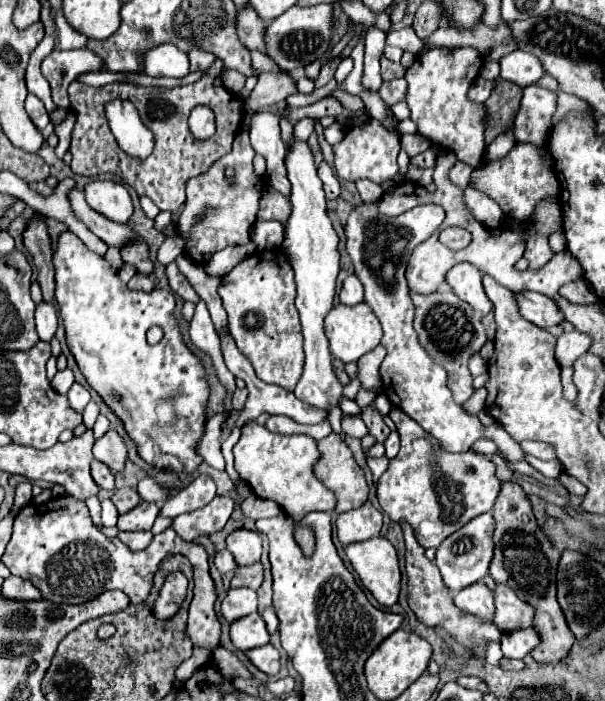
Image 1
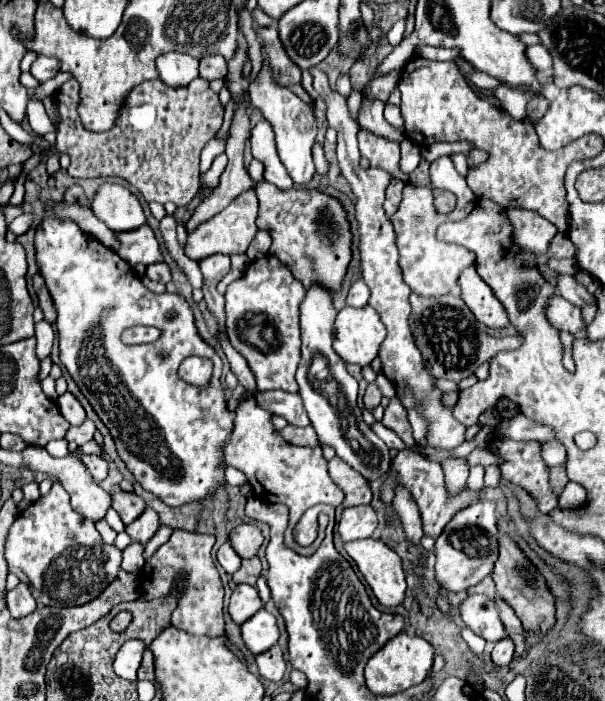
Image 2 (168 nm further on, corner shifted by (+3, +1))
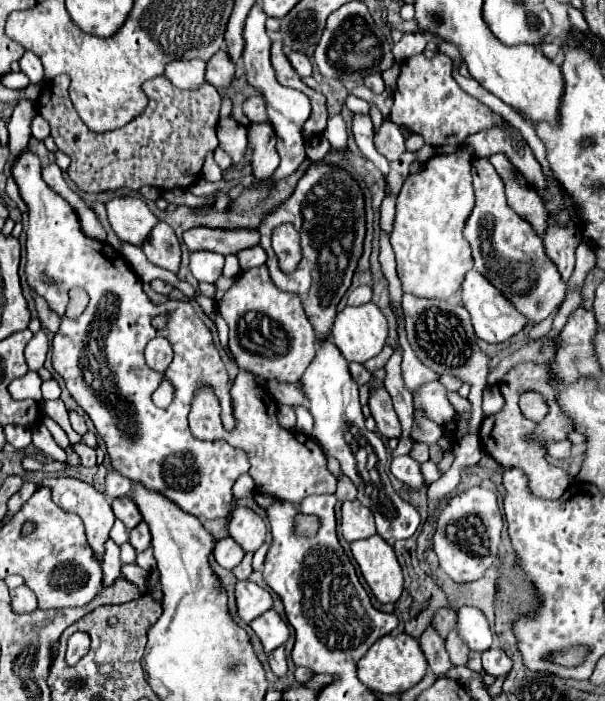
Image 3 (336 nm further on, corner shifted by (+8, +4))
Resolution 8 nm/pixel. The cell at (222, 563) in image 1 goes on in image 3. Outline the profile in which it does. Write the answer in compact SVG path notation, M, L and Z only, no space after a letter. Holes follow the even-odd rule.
M224 537L224 539L216 541L214 557L216 557L216 561L218 561L220 567L224 567L224 569L234 569L234 567L242 561L244 551L240 549L240 545L238 545L232 537Z

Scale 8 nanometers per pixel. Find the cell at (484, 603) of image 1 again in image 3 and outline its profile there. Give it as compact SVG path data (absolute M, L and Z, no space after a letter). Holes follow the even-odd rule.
M470 605L458 611L458 629L472 651L486 651L492 645L492 631L486 615Z

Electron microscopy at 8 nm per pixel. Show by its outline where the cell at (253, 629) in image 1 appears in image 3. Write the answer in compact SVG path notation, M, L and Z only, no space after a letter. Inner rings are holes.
M268 609L260 617L256 617L250 623L250 627L258 635L258 639L260 639L260 643L262 643L262 647L264 647L266 653L270 653L272 649L284 645L286 639L290 637L288 625L282 621L282 617L274 609Z

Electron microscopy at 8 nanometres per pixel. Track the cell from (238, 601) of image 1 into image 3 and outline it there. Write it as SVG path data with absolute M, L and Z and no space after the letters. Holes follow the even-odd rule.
M238 581L234 593L236 593L238 617L244 623L250 623L252 619L256 619L258 615L262 615L272 607L270 593L252 581Z

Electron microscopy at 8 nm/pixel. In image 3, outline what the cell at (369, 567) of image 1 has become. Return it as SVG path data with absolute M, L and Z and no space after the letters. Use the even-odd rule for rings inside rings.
M378 535L356 541L350 549L374 597L380 603L396 603L402 593L404 579L394 549Z

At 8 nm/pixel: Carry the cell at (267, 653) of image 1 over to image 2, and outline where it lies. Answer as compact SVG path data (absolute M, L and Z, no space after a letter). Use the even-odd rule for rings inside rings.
M273 646L271 650L263 652L257 656L257 666L259 666L259 674L267 680L279 682L285 674L285 658L279 646Z

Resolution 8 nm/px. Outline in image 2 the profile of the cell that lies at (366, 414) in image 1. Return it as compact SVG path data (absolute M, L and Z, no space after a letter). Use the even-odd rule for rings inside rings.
M371 382L371 384L367 386L367 392L365 392L365 396L363 396L363 402L365 402L365 408L367 408L367 410L373 410L375 406L379 406L381 398L383 398L383 394L381 394L379 386L377 386L375 382Z

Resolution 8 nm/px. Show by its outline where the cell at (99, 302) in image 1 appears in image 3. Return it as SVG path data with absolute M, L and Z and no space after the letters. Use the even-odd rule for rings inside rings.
M22 153L14 163L12 163L12 175L14 181L20 187L20 195L24 203L28 205L28 239L26 239L26 279L28 285L36 289L38 295L42 295L48 305L62 317L60 329L54 335L52 341L52 365L54 369L62 375L66 381L66 387L74 401L90 415L96 431L106 443L108 455L112 459L112 467L120 471L124 477L128 477L134 483L142 483L146 489L156 491L176 503L182 511L198 517L198 519L222 519L230 511L230 501L232 501L232 485L234 481L248 471L248 459L246 453L228 445L224 439L216 441L200 441L196 439L190 429L188 429L188 411L190 411L190 401L196 385L200 381L206 381L208 385L214 387L216 397L220 399L222 407L222 423L224 429L230 431L234 427L234 417L232 417L232 401L230 401L230 379L226 373L226 367L222 363L222 357L218 349L214 347L212 335L208 327L200 321L200 317L194 313L192 305L188 301L174 301L168 299L160 305L152 303L148 295L142 289L140 279L130 271L126 259L118 249L114 249L108 241L98 241L80 229L78 215L70 207L68 201L64 201L56 191L52 191L40 175L40 161L32 153ZM80 287L88 293L90 303L86 311L78 319L68 319L64 315L66 303L68 303L68 293L70 289ZM160 313L170 313L168 325L158 331L150 325L152 317ZM156 335L162 335L170 341L174 349L174 361L164 373L156 373L148 369L144 361L144 347L150 339ZM162 379L170 379L176 387L176 399L168 409L158 409L152 403L152 393L158 389Z

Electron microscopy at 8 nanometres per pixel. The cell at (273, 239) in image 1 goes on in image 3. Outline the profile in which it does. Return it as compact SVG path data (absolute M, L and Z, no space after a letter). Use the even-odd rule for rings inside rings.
M254 245L250 249L244 249L238 253L238 259L240 259L240 265L242 269L250 269L250 267L258 267L258 265L264 265L266 263L266 251L260 247L260 245Z

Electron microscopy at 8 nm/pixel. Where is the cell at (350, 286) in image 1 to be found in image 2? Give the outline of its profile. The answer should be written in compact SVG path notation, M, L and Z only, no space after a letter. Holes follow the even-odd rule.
M357 280L357 282L351 286L349 294L347 294L347 304L349 304L349 306L355 306L355 308L361 308L361 306L365 306L367 302L369 302L369 288L363 284L363 280Z

